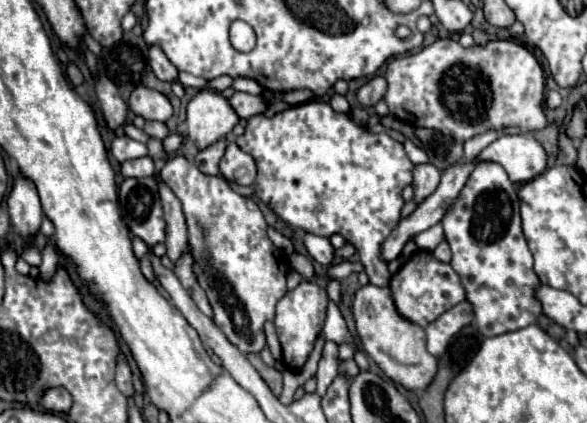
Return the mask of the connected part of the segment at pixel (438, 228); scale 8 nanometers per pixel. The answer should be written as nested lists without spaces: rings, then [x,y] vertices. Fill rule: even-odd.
[[[439,222],[431,229],[421,232],[415,237],[415,243],[420,250],[433,251],[437,245],[444,240],[442,223]]]

